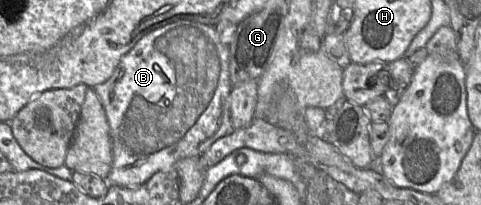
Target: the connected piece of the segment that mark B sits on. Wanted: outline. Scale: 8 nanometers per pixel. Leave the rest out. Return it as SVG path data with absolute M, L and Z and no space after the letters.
M180 18L148 32L121 58L111 77L106 82L94 87L94 90L105 111L112 143L112 167L109 175L105 178L108 185L136 188L159 171L173 170L176 163L184 158L199 157L216 140L234 130L230 118L232 83L229 72L229 47L220 41L215 27L207 23Z

